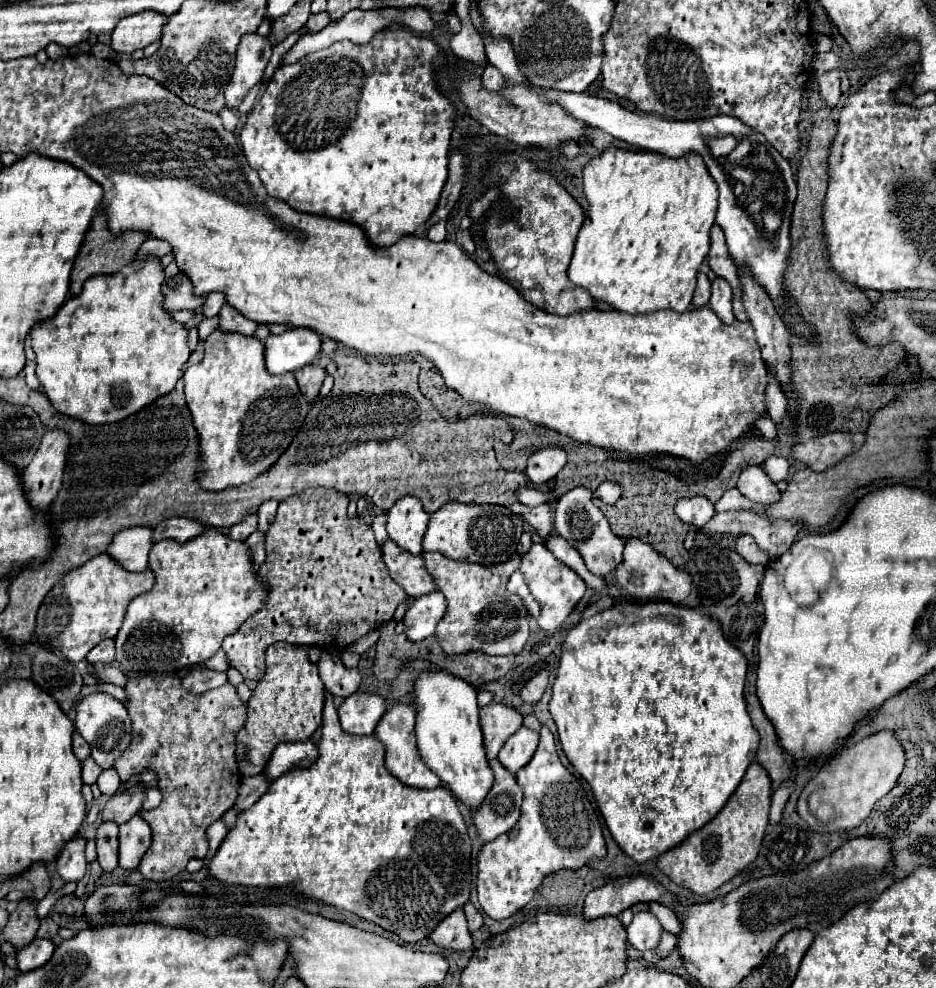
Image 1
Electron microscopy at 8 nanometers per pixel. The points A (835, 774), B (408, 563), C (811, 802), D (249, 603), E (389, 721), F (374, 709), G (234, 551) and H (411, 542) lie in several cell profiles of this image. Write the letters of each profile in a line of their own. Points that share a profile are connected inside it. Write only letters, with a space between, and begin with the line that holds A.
A C
B
D G
E
F
H

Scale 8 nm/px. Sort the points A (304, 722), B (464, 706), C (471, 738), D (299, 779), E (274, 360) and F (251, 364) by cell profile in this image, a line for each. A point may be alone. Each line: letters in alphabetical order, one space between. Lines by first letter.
A
B C
D
E
F

